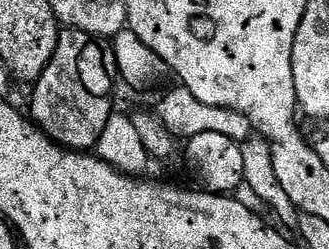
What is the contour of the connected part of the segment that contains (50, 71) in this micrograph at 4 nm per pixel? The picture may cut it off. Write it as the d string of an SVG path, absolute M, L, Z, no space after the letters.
M95 38L75 39L79 40L73 41L71 48L64 47L43 72L30 115L55 143L77 152L90 153L98 147L117 105L109 89L95 88L99 84L99 63L103 60L99 53L100 41Z

